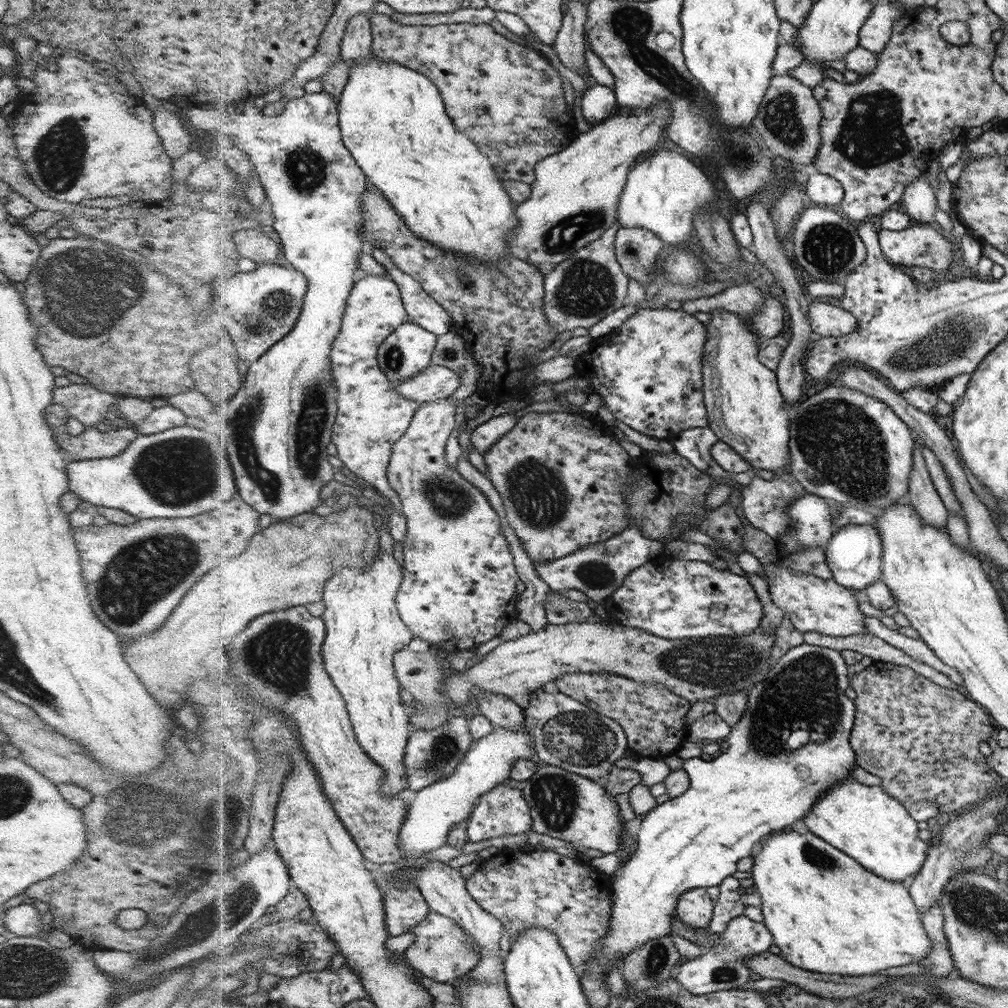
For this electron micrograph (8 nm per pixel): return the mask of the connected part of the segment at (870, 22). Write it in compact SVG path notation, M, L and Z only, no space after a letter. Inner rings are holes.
M874 3L871 16L867 18L859 33L860 46L870 52L878 54L884 50L890 40L892 27L906 11L906 8L897 7L894 3Z

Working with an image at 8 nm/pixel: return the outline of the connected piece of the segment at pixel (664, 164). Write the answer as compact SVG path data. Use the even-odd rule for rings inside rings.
M662 150L642 162L635 162L630 167L624 188L617 210L619 227L651 230L662 242L676 248L690 242L695 214L714 208L718 202L718 193L708 176L686 156L668 150Z

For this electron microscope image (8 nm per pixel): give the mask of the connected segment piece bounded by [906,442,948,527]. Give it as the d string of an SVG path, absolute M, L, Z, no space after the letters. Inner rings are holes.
M920 442L916 443L914 448L914 466L911 470L906 501L910 502L927 525L946 527L947 506L943 503L930 478L923 457L923 447L924 444Z

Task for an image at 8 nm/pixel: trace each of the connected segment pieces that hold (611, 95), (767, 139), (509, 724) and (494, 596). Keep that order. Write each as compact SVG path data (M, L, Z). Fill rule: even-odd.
M594 83L585 90L581 101L582 116L595 125L620 110L615 92L604 85Z
M773 75L771 88L767 90L766 96L763 97L762 105L758 117L752 122L752 126L756 128L754 132L762 142L768 151L772 151L772 154L787 158L792 162L793 166L799 171L800 164L805 166L813 165L816 155L820 150L820 144L822 144L823 136L820 131L820 126L823 122L823 110L820 107L818 99L814 95L814 89L804 85L791 75Z
M478 692L479 711L497 728L508 728L520 732L527 726L528 717L518 700L491 692Z
M452 397L424 403L423 407L416 413L410 430L396 443L391 465L389 466L389 477L392 486L400 493L403 500L404 513L409 518L409 533L404 548L405 581L403 589L399 592L397 601L400 615L402 615L404 622L408 624L408 627L410 627L410 630L414 632L416 637L429 641L433 647L438 647L445 653L450 651L468 651L468 648L474 648L473 646L464 646L464 644L482 644L488 642L494 636L498 636L504 630L506 624L510 624L512 620L518 619L516 606L514 608L506 608L512 602L510 596L516 594L516 582L519 582L519 580L518 572L516 572L514 562L512 562L512 553L508 550L508 541L505 539L505 536L502 536L501 518L494 512L492 505L484 494L471 482L468 482L446 460L446 456L448 456L446 454L446 446L448 446L448 440L452 438L452 432L456 430L458 413L459 406L452 400Z

